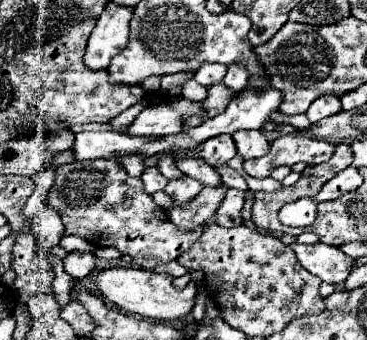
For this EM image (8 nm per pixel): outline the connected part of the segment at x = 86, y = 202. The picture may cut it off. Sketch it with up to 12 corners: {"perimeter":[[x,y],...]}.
{"perimeter":[[121,159],[59,165],[49,205],[65,235],[137,267],[177,259],[181,231]]}

